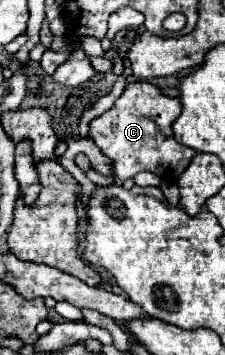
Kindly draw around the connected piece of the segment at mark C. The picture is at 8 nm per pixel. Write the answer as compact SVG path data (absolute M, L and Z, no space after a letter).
M133 81L125 87L123 95L115 101L115 105L93 119L89 124L89 137L101 149L101 153L111 161L111 171L121 181L135 177L141 171L151 171L161 179L169 179L177 183L181 173L195 157L195 149L179 145L173 137L173 121L181 113L181 101L171 99L161 93L159 87L147 81Z

